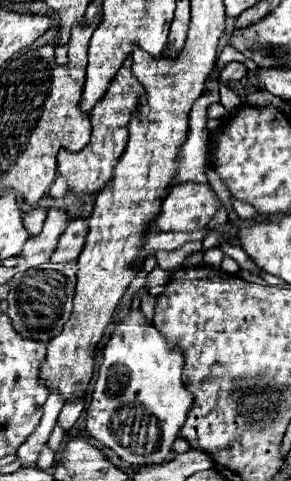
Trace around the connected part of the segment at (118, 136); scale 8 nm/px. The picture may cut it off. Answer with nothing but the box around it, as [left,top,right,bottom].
[58,59,144,197]

